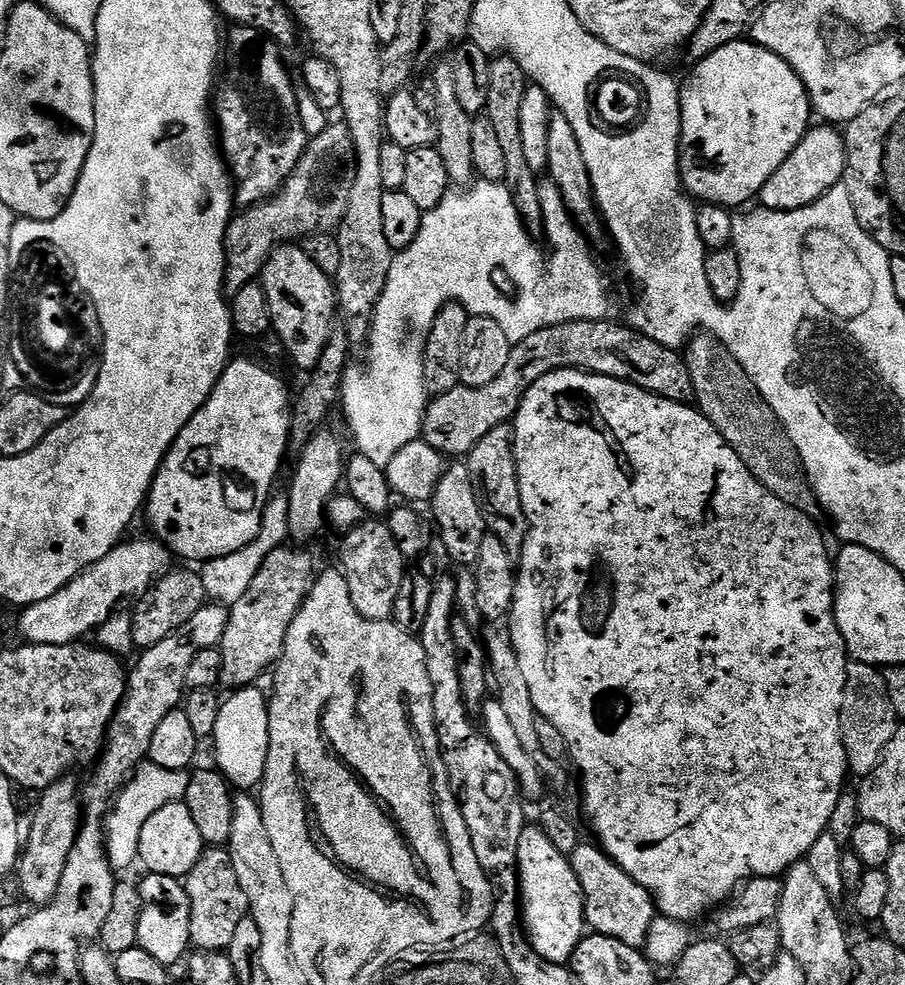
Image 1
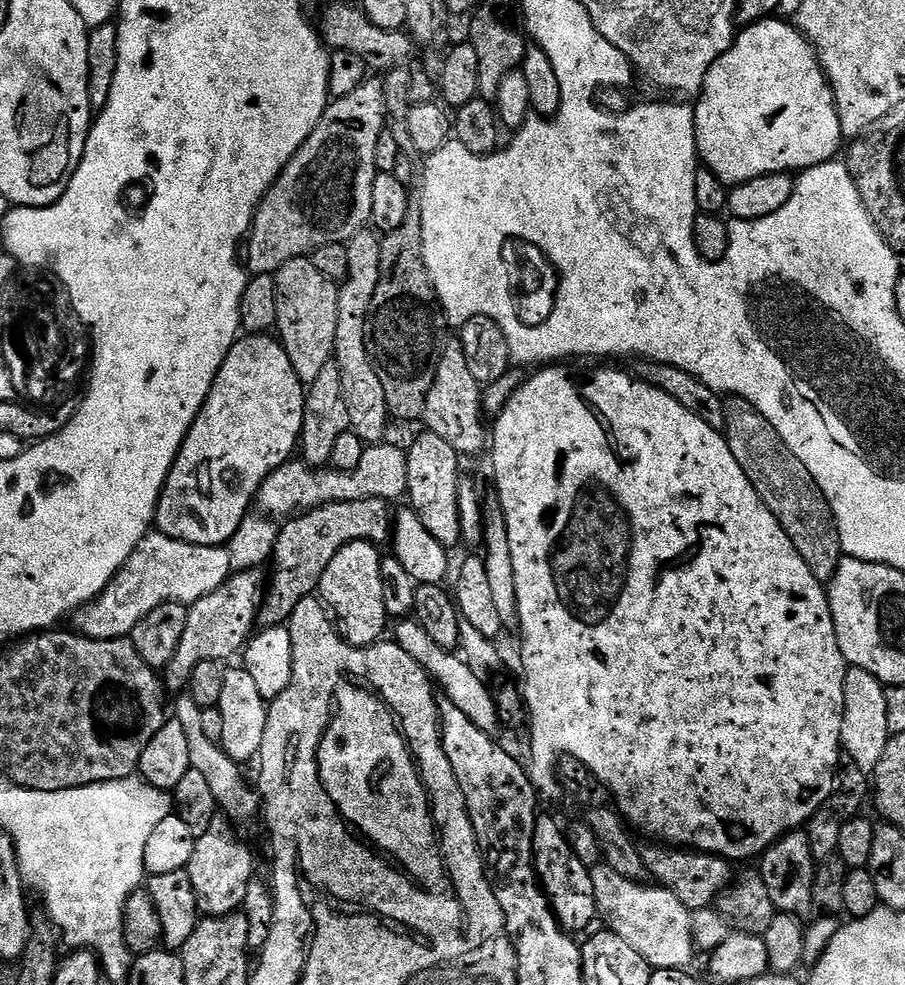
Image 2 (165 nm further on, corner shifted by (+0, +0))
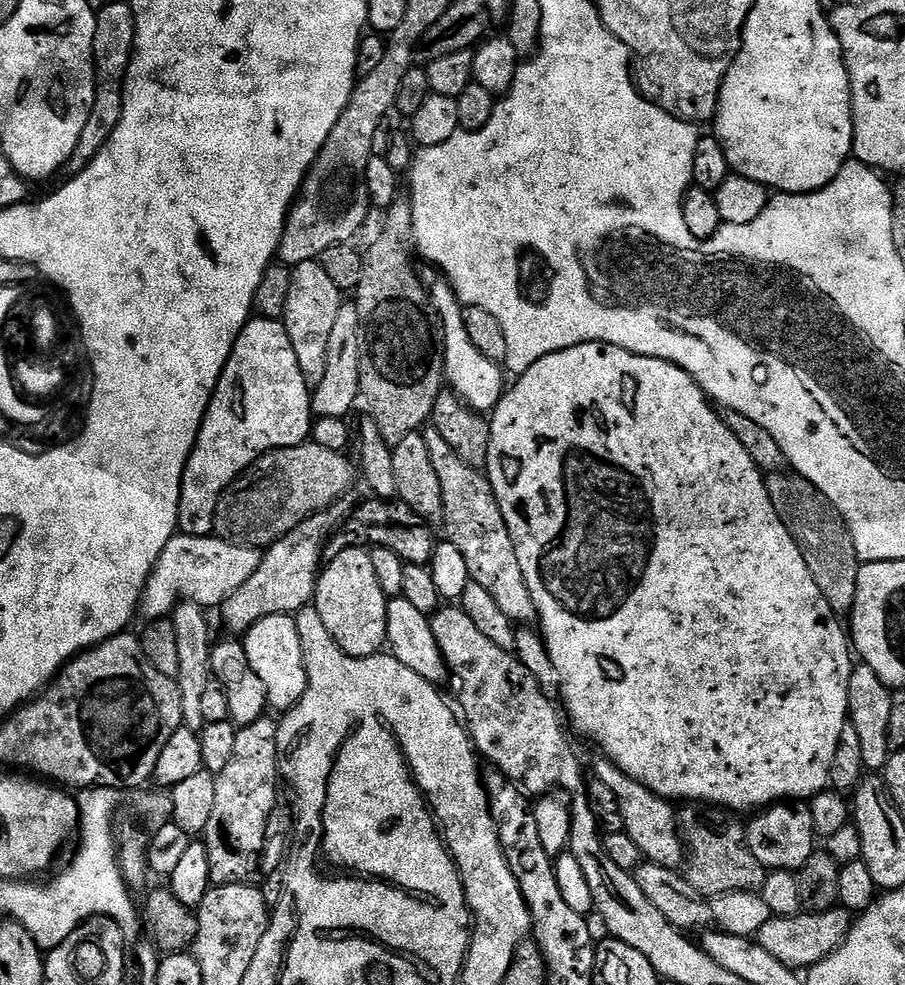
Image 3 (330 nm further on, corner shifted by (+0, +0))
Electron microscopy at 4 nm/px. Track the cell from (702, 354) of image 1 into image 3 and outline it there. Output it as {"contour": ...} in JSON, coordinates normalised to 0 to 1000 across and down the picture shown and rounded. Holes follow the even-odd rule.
{"contour":[[[854,479],[848,484],[848,489],[851,510],[855,510],[860,526],[864,526],[871,543],[877,546],[882,558],[886,558],[886,566],[891,566],[891,575],[895,575],[895,583],[899,586],[899,591],[904,591],[908,607],[917,611],[917,619],[922,619],[925,625],[936,626],[948,603],[948,583],[952,571],[944,558],[944,546],[935,530],[915,509],[913,502],[908,502],[908,497],[904,497],[894,487],[881,483],[878,479]]]}

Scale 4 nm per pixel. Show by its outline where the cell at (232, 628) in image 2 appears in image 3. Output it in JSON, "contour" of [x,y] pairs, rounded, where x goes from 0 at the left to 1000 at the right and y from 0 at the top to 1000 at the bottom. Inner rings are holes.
{"contour":[[[377,506],[361,516],[359,520],[348,520],[343,526],[338,526],[338,530],[325,534],[325,538],[320,538],[320,542],[316,542],[297,556],[291,557],[285,571],[285,579],[281,579],[281,587],[275,587],[270,594],[263,595],[263,599],[259,599],[259,603],[254,603],[254,607],[250,607],[250,611],[244,613],[241,618],[242,624],[248,624],[249,636],[256,641],[253,643],[271,644],[287,628],[297,627],[298,624],[326,623],[346,612],[349,603],[349,586],[356,580],[354,560],[356,564],[356,557],[360,550],[367,547],[372,537],[388,524],[391,512],[390,509],[387,509],[388,507]]]}

